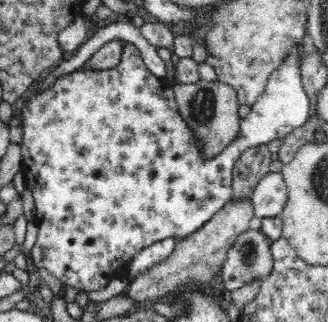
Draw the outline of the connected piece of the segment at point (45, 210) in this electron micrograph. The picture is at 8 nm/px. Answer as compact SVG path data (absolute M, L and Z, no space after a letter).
M307 16L306 24L304 24L305 40L295 45L290 53L285 57L282 65L272 72L268 83L265 86L264 93L256 100L251 112L246 118L241 118L238 134L236 138L226 148L213 159L202 159L202 155L198 153L198 147L192 133L188 129L188 125L184 123L180 117L177 103L175 100L175 92L173 85L168 79L157 78L152 72L148 71L145 66L146 61L142 59L138 48L132 44L124 44L122 46L122 56L120 63L112 70L104 70L104 72L85 72L78 69L68 76L64 76L62 80L54 83L49 89L42 91L42 94L32 96L27 100L23 109L23 135L20 146L22 147L21 171L25 179L25 186L32 191L35 200L35 210L37 210L34 223L39 228L36 244L31 248L33 253L33 263L38 268L46 268L54 278L58 278L65 286L73 286L79 291L86 293L92 290L102 290L110 280L114 278L128 277L128 270L125 270L132 259L146 246L158 242L168 236L174 236L177 240L190 236L192 232L196 232L203 224L206 224L233 196L233 170L236 161L242 156L242 153L249 148L268 144L271 140L278 138L283 139L290 134L295 128L306 124L310 117L310 98L306 93L302 83L301 62L311 48L311 38L308 36Z

